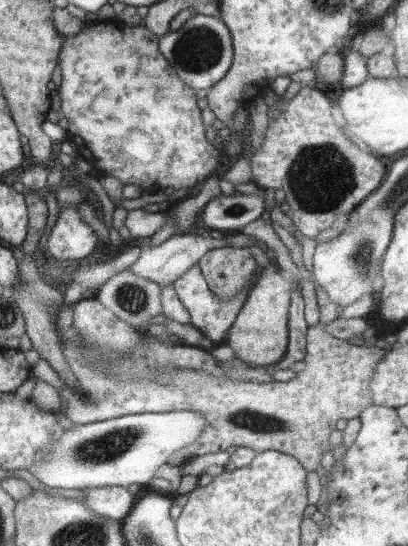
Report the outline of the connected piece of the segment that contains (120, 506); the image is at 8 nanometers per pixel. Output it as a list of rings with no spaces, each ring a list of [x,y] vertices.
[[[123,486],[88,487],[81,491],[85,494],[83,503],[90,512],[118,521],[132,510],[137,500],[135,494]]]

